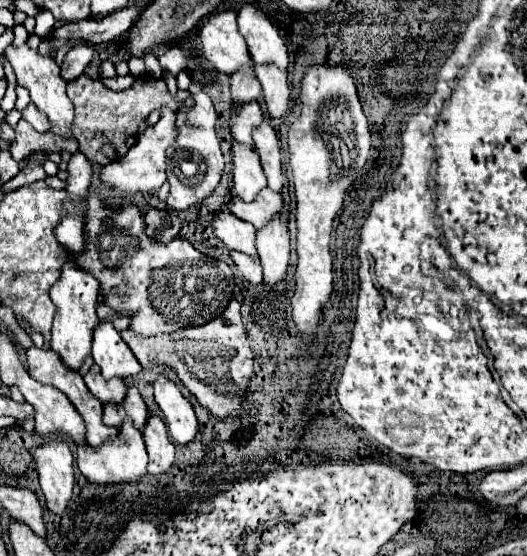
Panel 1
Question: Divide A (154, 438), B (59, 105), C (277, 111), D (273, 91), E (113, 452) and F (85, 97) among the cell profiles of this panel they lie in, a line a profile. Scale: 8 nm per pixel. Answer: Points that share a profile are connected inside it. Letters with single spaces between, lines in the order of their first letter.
A
B
C D
E
F

